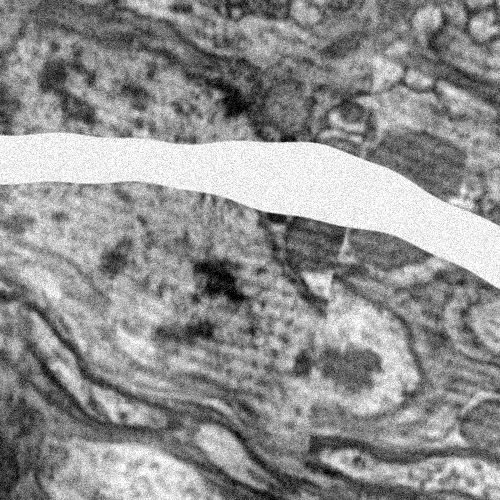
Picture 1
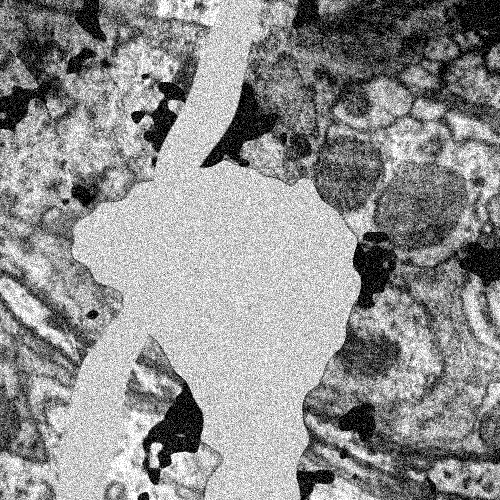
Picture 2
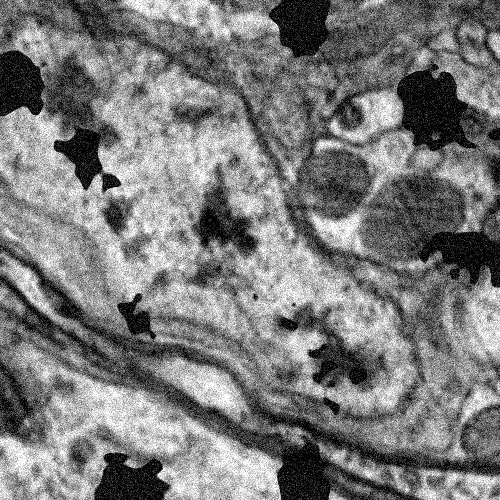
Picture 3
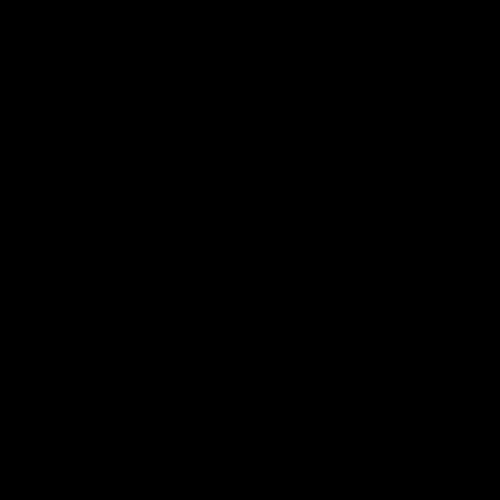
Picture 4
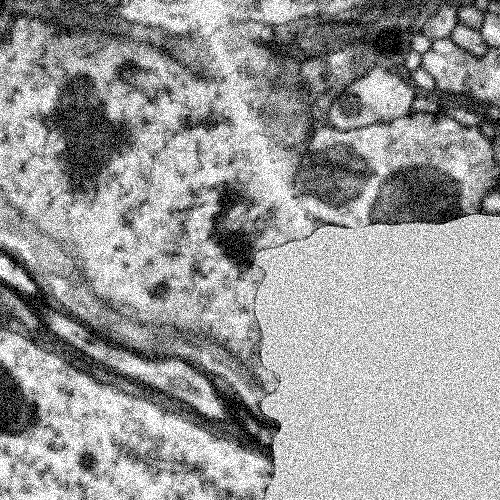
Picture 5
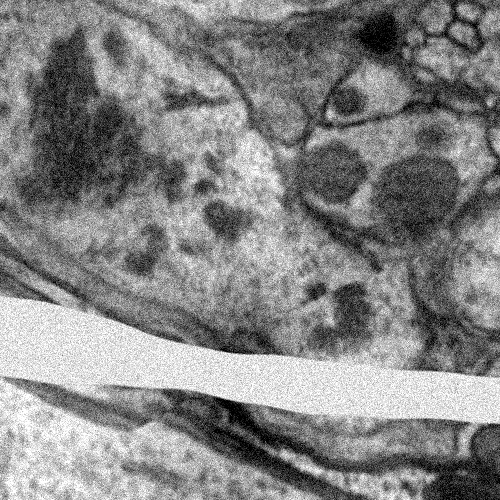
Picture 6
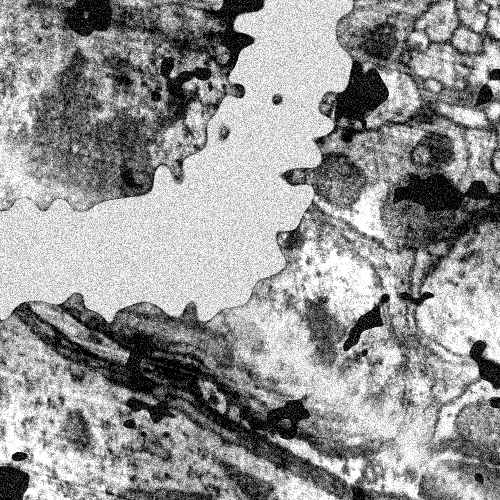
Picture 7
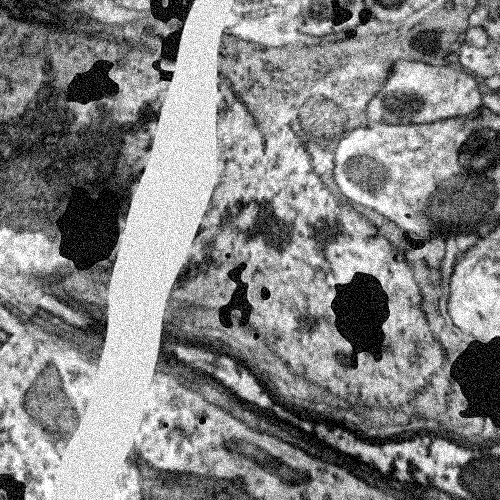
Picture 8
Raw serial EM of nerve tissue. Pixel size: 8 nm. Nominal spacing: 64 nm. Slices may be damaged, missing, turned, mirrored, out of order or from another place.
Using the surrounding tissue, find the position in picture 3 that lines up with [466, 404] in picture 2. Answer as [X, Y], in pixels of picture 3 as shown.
[447, 414]

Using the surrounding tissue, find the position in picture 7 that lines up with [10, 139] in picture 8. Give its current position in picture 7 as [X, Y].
[36, 124]

